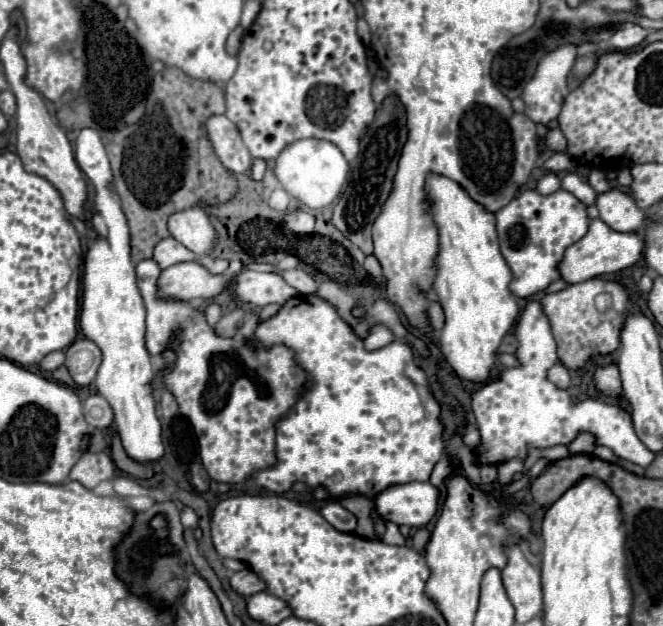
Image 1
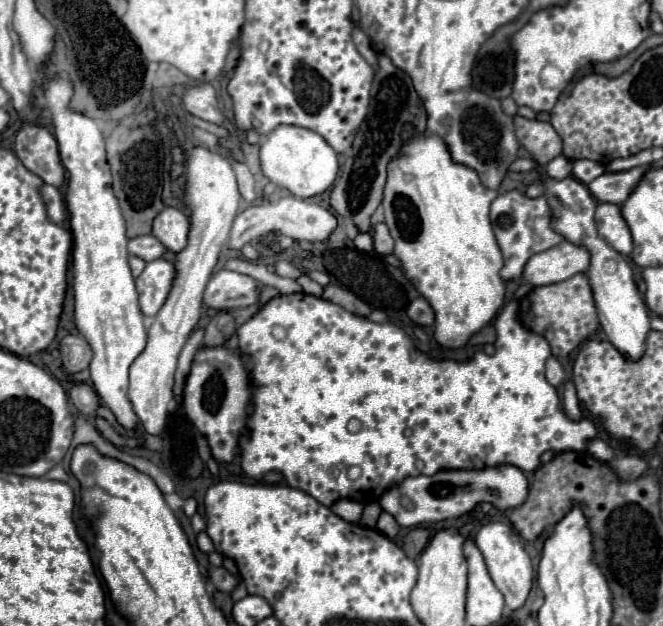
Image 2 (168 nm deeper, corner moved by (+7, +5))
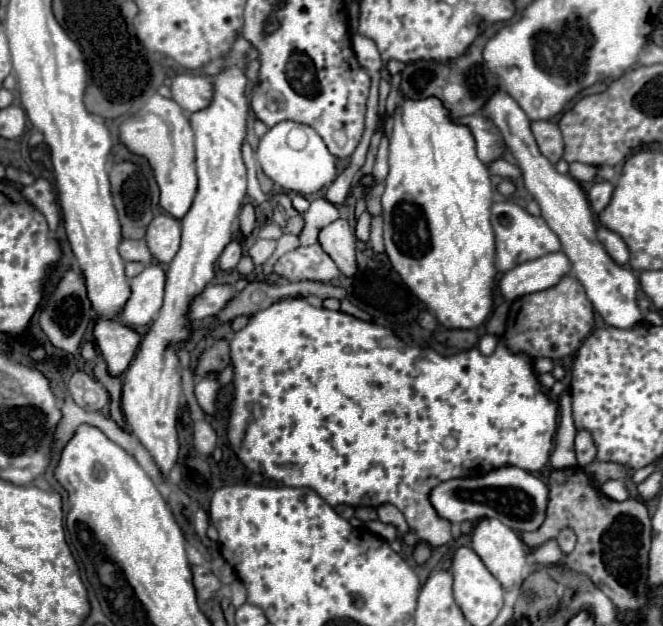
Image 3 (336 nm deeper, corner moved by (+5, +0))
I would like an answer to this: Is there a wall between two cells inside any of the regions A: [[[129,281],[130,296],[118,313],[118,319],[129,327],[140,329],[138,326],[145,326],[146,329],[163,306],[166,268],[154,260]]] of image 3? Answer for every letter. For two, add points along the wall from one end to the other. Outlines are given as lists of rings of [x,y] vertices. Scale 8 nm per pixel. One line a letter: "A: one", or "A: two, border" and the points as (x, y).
A: one

